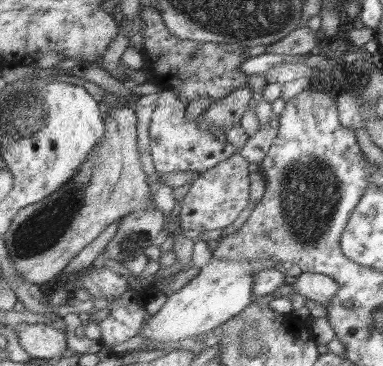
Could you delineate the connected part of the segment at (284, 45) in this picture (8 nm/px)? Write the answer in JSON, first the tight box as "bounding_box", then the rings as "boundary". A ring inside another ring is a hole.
{"bounding_box":[266,26,322,56],"boundary":[[[304,26],[290,32],[283,40],[269,44],[266,52],[285,56],[310,55],[311,50],[320,44],[320,40],[322,37],[319,31],[313,32],[309,26]]]}

